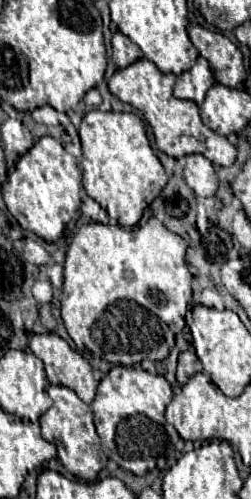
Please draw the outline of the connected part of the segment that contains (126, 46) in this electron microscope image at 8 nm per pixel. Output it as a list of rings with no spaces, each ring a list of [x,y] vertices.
[[[120,31],[114,33],[114,37],[112,37],[112,59],[114,59],[114,63],[116,63],[118,69],[124,69],[124,67],[132,65],[140,57],[142,57],[142,51],[138,49],[136,43],[132,43]]]

